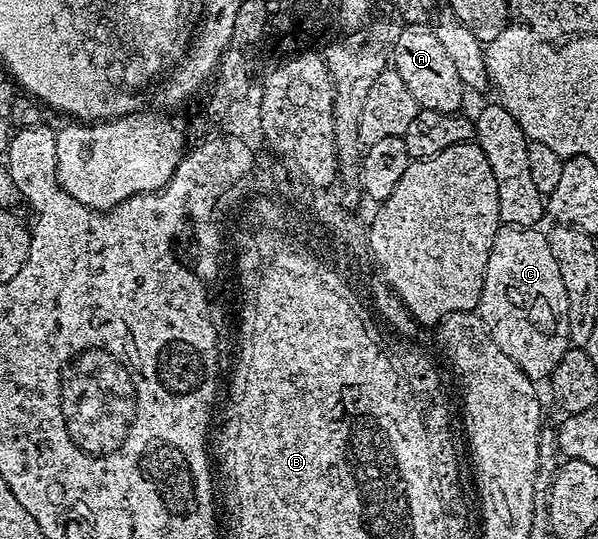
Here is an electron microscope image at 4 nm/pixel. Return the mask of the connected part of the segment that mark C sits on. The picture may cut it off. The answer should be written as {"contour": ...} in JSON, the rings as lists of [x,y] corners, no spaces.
{"contour":[[[499,225],[498,231],[496,232],[496,240],[488,258],[488,268],[484,276],[482,295],[478,301],[477,308],[477,313],[481,314],[482,323],[488,328],[492,340],[496,340],[496,344],[500,344],[500,352],[505,352],[531,380],[539,380],[538,378],[542,378],[542,380],[549,379],[550,373],[564,360],[567,350],[571,349],[570,333],[568,332],[568,292],[564,288],[563,278],[560,277],[560,264],[556,264],[556,256],[552,256],[550,239],[545,233],[541,234],[540,231],[541,229],[531,228],[529,226]]]}

